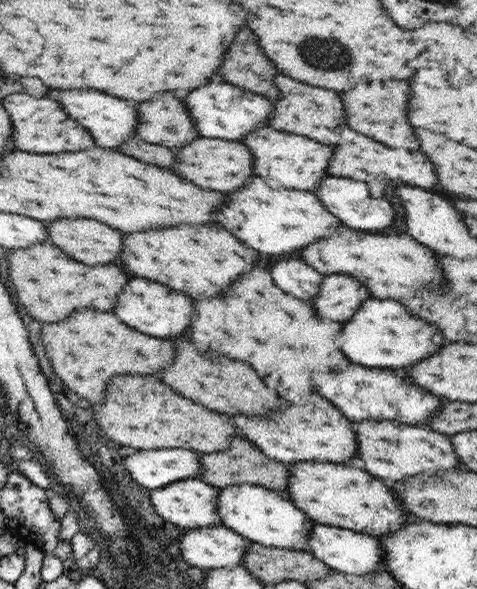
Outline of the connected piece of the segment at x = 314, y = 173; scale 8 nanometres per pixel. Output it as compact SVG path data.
M266 125L251 131L241 141L254 154L253 170L256 176L298 191L316 191L323 178L329 175L329 161L334 155L333 145L327 146L307 136L278 131Z

